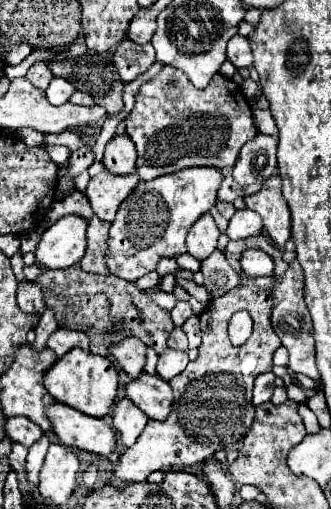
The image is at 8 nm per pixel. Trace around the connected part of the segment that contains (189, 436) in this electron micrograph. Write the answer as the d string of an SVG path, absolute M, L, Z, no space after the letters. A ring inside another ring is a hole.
M273 276L241 278L241 286L221 298L211 300L207 310L201 314L203 342L199 346L199 358L189 362L185 372L169 380L175 392L169 420L163 424L149 420L137 442L119 456L109 478L109 484L117 490L121 490L125 484L145 482L147 476L155 470L169 472L171 468L203 464L203 460L207 460L207 456L213 452L229 452L237 446L237 442L243 440L247 428L251 428L251 420L255 416L255 406L251 404L253 380L273 368L271 358L281 344L271 328ZM239 310L247 310L251 314L253 334L243 346L233 346L227 336L227 326L231 316Z

